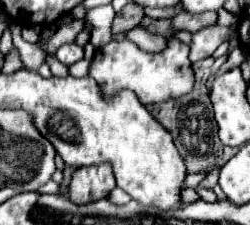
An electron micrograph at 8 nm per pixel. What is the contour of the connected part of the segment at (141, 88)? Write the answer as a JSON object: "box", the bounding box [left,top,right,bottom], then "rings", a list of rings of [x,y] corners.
{"box":[88,37,194,105],"rings":[[[174,37],[170,39],[170,45],[156,55],[144,53],[128,39],[110,41],[96,49],[88,75],[96,79],[96,83],[102,87],[104,93],[116,93],[118,89],[134,91],[142,101],[142,105],[162,103],[172,97],[186,95],[192,91],[192,85],[194,85],[194,73],[188,61],[188,45],[176,41]]]}

